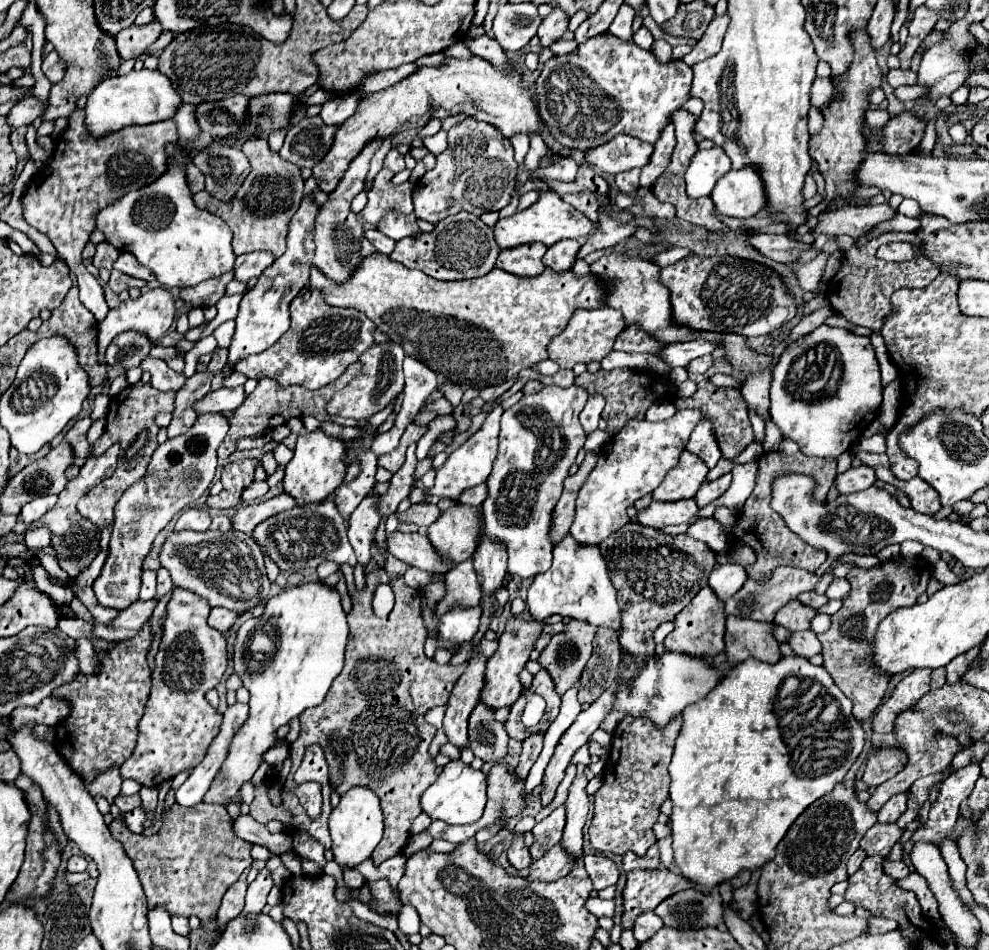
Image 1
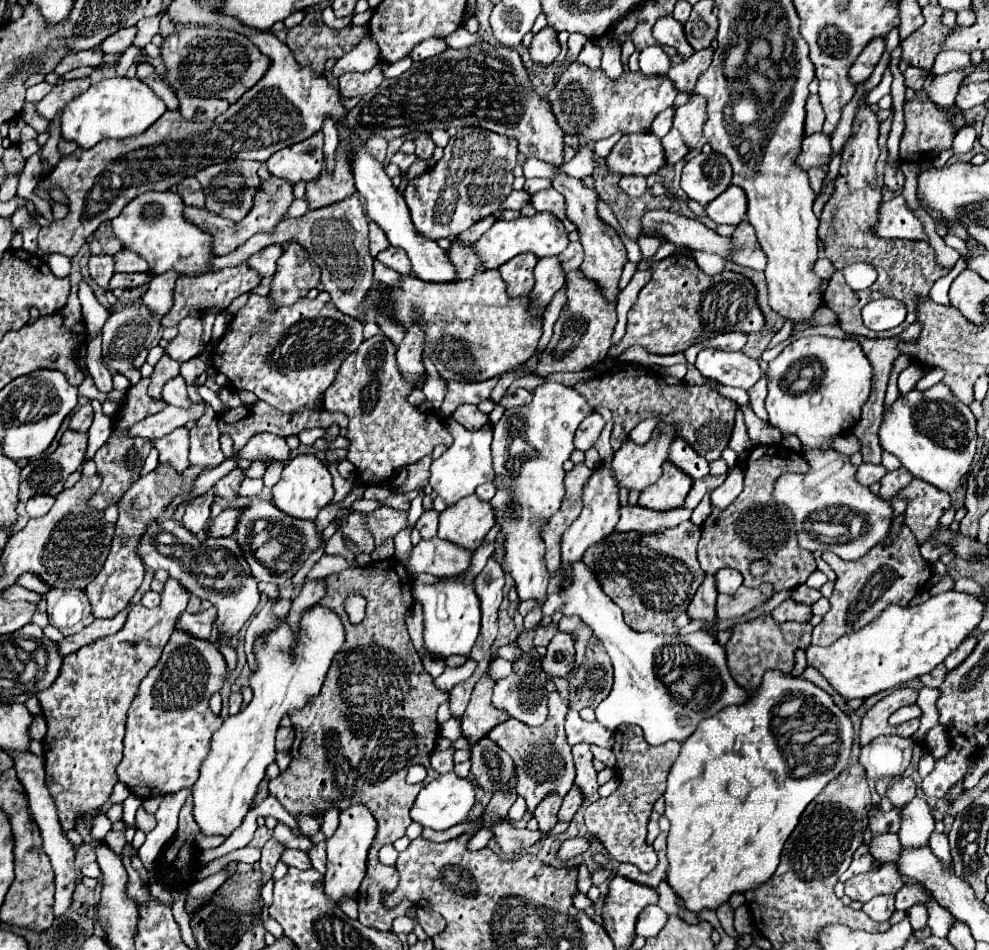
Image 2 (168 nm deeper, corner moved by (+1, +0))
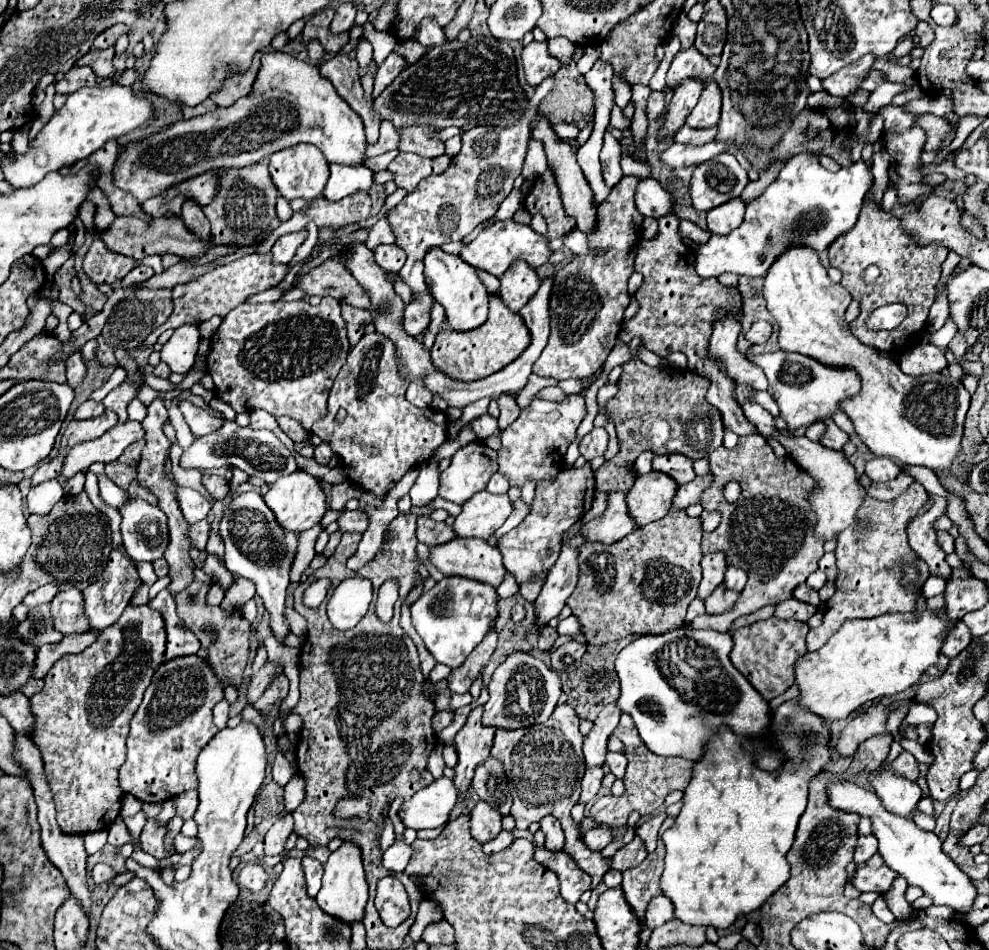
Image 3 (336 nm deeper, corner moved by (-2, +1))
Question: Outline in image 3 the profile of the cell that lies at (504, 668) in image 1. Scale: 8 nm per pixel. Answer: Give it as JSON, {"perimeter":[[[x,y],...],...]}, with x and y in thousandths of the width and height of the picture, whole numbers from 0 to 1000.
{"perimeter":[[[481,744],[475,751],[471,763],[459,776],[463,803],[459,807],[457,822],[461,826],[461,833],[467,837],[473,835],[473,828],[479,818],[479,809],[493,799],[502,772],[497,765],[489,765],[485,757],[487,757],[487,744]]]}

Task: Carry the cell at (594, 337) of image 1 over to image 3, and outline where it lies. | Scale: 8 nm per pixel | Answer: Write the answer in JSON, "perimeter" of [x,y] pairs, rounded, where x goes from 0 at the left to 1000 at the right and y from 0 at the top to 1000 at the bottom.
{"perimeter":[[[643,184],[629,186],[605,218],[603,239],[595,245],[595,266],[580,268],[572,281],[562,285],[556,308],[556,357],[542,378],[538,393],[560,399],[597,397],[611,384],[623,363],[629,329],[637,319],[633,298],[641,285],[645,245],[651,231],[641,216],[647,188]]]}

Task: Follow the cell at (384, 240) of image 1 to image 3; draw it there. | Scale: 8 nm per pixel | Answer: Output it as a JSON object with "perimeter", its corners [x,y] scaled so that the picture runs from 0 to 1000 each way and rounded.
{"perimeter":[[[384,231],[382,235],[378,235],[374,239],[374,245],[372,245],[372,252],[370,252],[368,258],[372,262],[378,262],[384,256],[396,256],[396,254],[398,254],[398,249],[396,249],[396,241],[394,241],[392,233],[390,231]]]}

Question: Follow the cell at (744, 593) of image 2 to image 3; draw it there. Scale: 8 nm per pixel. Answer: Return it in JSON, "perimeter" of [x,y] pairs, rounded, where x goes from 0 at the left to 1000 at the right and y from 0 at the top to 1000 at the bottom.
{"perimeter":[[[726,616],[720,626],[714,631],[714,645],[732,645],[734,641],[738,641],[742,635],[744,635],[744,628],[746,624],[744,622],[738,622],[734,620],[734,616]]]}

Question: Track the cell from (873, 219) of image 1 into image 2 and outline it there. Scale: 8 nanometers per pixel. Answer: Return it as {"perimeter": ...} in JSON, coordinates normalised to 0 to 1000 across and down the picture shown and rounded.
{"perimeter":[[[905,206],[889,217],[889,229],[881,242],[889,251],[917,251],[917,253],[937,253],[931,234],[917,219],[913,206]]]}

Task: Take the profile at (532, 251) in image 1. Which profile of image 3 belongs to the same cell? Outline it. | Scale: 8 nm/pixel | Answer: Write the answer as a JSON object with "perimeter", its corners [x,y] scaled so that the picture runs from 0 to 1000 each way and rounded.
{"perimeter":[[[522,275],[522,279],[518,279],[514,287],[510,287],[510,292],[506,292],[506,298],[506,313],[510,321],[514,321],[514,325],[520,329],[524,329],[546,302],[542,285],[528,275]]]}

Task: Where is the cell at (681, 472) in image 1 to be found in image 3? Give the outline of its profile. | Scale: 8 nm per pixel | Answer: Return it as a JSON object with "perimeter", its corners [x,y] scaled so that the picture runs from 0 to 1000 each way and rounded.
{"perimeter":[[[663,496],[643,502],[643,508],[633,519],[635,542],[641,546],[643,555],[669,546],[679,534],[684,513],[686,511],[677,502],[671,502],[671,498]]]}

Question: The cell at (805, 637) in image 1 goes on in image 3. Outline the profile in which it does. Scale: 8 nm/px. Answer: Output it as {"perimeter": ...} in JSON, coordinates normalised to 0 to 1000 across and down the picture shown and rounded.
{"perimeter":[[[936,641],[932,647],[928,647],[928,645],[896,645],[896,647],[890,647],[890,649],[886,649],[886,652],[855,652],[855,654],[849,658],[849,662],[835,675],[833,681],[829,681],[829,683],[823,685],[823,687],[815,687],[813,692],[809,692],[809,696],[805,696],[803,706],[805,706],[807,727],[809,727],[807,734],[805,734],[805,736],[807,736],[807,742],[809,742],[813,748],[819,748],[819,751],[823,751],[823,753],[827,753],[827,755],[831,755],[831,757],[837,757],[837,759],[855,757],[861,748],[866,748],[866,746],[868,746],[870,742],[874,742],[876,738],[882,738],[882,736],[888,736],[888,734],[900,734],[900,732],[906,732],[906,729],[910,729],[910,727],[914,727],[914,725],[926,721],[928,715],[930,715],[930,711],[936,706],[936,702],[940,702],[940,700],[944,700],[944,698],[948,696],[950,683],[952,683],[952,679],[954,679],[954,671],[959,668],[959,662],[961,662],[963,658],[967,658],[967,656],[969,656],[969,654],[959,654],[954,641],[952,641],[950,645],[942,645],[942,643]]]}

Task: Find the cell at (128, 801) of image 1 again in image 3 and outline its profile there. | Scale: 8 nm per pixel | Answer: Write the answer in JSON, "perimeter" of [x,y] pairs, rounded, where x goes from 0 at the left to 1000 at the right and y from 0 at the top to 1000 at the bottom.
{"perimeter":[[[150,862],[150,866],[144,873],[144,879],[142,879],[142,892],[144,892],[144,896],[156,900],[158,904],[176,900],[178,896],[176,894],[170,894],[166,889],[166,881],[168,881],[168,873],[166,871],[160,871],[156,862]]]}

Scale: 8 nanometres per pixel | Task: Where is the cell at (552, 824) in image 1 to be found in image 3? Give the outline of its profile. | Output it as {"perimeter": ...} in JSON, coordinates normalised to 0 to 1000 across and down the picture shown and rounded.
{"perimeter":[[[595,807],[593,809],[593,816],[588,820],[588,837],[586,837],[586,845],[595,845],[603,839],[605,831],[607,831],[607,824],[609,824],[609,818],[611,818],[611,812],[609,807]]]}

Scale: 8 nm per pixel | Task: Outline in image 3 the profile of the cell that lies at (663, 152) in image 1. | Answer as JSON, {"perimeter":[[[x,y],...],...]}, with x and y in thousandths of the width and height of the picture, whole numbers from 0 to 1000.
{"perimeter":[[[692,132],[692,136],[688,136],[688,140],[681,144],[684,151],[694,151],[694,153],[712,153],[716,148],[720,148],[726,140],[726,134],[718,134],[718,136],[700,136],[696,132]]]}

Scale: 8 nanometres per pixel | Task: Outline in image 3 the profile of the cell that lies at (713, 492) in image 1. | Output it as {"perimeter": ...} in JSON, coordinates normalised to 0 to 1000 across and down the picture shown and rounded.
{"perimeter":[[[710,500],[710,502],[704,502],[702,506],[694,508],[694,511],[688,511],[684,515],[684,521],[679,525],[679,532],[686,534],[686,536],[694,536],[696,532],[700,529],[706,529],[708,527],[708,519],[720,508],[720,500]]]}

